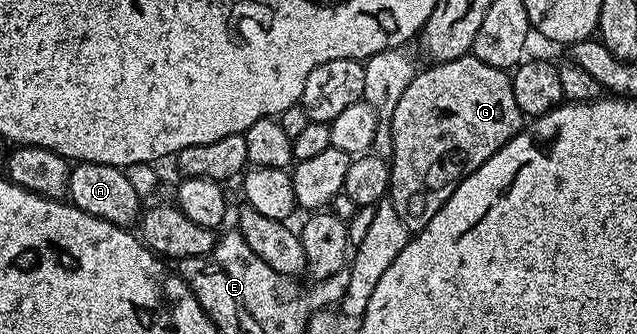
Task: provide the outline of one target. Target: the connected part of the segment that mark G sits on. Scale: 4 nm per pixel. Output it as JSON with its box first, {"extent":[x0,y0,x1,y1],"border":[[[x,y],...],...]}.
{"extent":[390,55,526,231],"border":[[[471,55],[438,61],[427,67],[429,69],[421,68],[410,87],[402,91],[391,119],[390,200],[394,211],[398,211],[398,219],[406,223],[409,231],[425,229],[456,188],[507,141],[514,139],[526,121],[518,107],[518,99],[514,99],[511,76],[505,70],[490,67],[490,63],[482,63],[482,59]]]}

